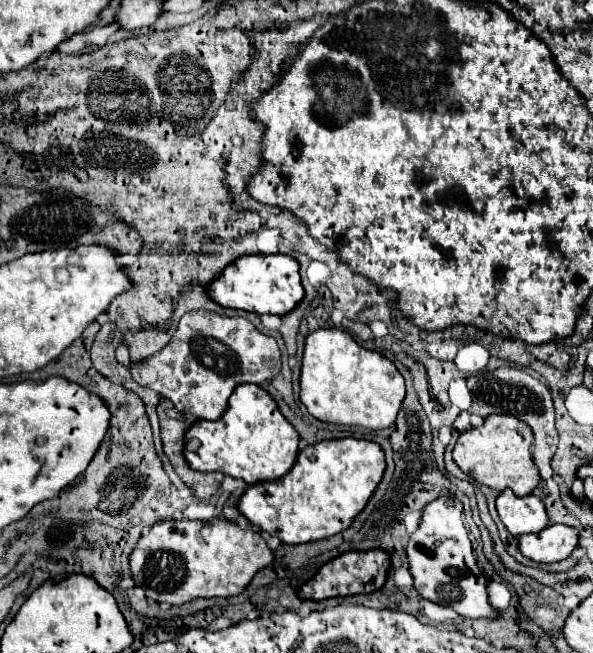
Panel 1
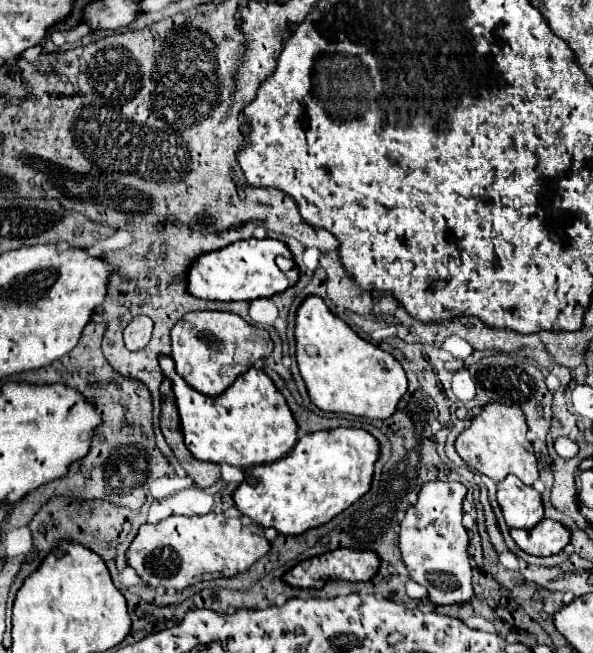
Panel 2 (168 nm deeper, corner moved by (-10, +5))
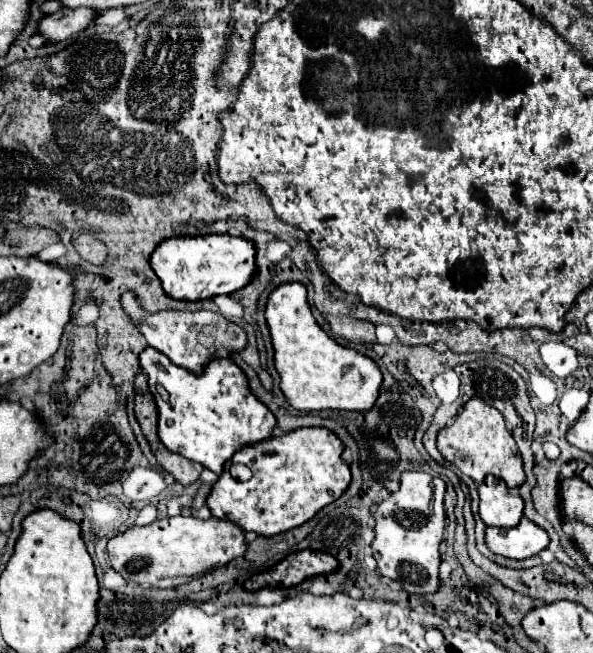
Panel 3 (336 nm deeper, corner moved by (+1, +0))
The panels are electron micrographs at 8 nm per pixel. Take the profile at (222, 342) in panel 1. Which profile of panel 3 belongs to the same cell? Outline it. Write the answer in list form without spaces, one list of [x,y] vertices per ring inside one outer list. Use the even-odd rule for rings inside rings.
[[[132,293],[122,295],[122,305],[130,313],[132,321],[140,327],[140,331],[146,337],[150,347],[158,349],[172,363],[192,371],[194,375],[200,375],[200,371],[204,371],[204,363],[210,363],[212,359],[218,357],[218,353],[216,353],[218,347],[224,347],[228,353],[238,353],[238,351],[246,349],[246,345],[248,345],[246,331],[240,325],[224,319],[220,313],[212,313],[212,311],[194,311],[194,313],[192,311],[160,311],[160,313],[150,315],[150,313],[140,311],[140,305]]]

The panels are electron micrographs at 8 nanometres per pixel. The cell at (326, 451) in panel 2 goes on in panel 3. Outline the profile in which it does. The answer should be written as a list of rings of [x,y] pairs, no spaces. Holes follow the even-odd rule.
[[[304,427],[282,437],[248,445],[224,465],[224,473],[214,483],[206,501],[212,515],[254,531],[258,535],[278,535],[310,521],[322,507],[336,501],[352,481],[350,465],[342,459],[344,445],[326,427]],[[234,463],[244,463],[252,471],[250,481],[236,481],[230,473]]]

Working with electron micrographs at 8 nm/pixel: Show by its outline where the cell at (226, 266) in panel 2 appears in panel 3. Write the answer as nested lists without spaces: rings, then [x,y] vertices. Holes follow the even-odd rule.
[[[232,235],[178,237],[178,239],[168,239],[160,243],[150,257],[150,265],[158,275],[158,279],[162,281],[166,295],[180,301],[204,301],[218,295],[232,295],[252,283],[252,279],[256,277],[256,245],[250,239],[232,237]]]

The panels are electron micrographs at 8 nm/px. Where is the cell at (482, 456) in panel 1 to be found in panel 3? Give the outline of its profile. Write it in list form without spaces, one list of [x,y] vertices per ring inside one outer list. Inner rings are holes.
[[[472,397],[456,421],[438,433],[438,451],[442,457],[458,467],[464,475],[472,477],[476,483],[484,481],[484,475],[496,475],[506,481],[508,487],[520,487],[526,481],[526,473],[522,469],[522,459],[518,457],[518,447],[514,443],[512,433],[504,425],[504,417],[498,409],[486,405],[482,399]]]

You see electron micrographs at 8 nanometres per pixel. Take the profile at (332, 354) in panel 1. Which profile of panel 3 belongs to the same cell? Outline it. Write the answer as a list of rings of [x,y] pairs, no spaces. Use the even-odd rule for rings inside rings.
[[[288,283],[278,287],[266,305],[266,321],[274,345],[274,363],[280,373],[280,387],[288,403],[298,411],[368,411],[380,395],[380,367],[366,355],[336,343],[312,317],[306,287]]]

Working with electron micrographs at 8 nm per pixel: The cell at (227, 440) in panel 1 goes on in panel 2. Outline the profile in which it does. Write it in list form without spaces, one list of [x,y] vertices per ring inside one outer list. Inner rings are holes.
[[[159,356],[159,366],[163,374],[171,380],[175,394],[175,404],[179,410],[179,426],[189,452],[205,462],[225,462],[235,468],[249,468],[257,464],[267,464],[283,458],[297,442],[295,418],[277,392],[273,380],[257,368],[249,368],[239,374],[235,382],[219,396],[205,396],[177,374],[171,356]]]

